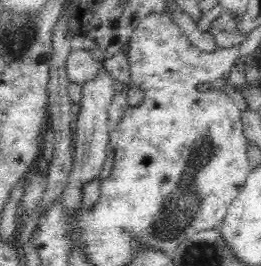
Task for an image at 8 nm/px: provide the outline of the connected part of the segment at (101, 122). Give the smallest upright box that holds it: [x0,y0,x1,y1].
[60,70,116,209]

